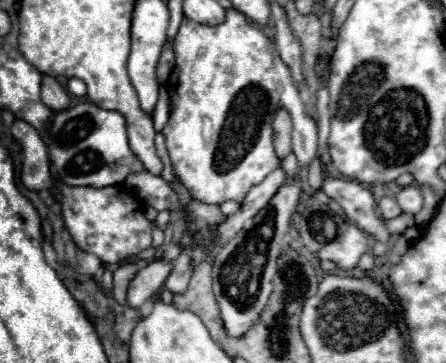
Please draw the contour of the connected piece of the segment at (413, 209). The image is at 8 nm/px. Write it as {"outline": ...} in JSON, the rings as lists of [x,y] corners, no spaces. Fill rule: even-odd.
{"outline":[[[408,185],[408,187],[404,187],[404,189],[396,195],[396,201],[398,201],[398,205],[402,207],[404,213],[412,213],[412,215],[416,215],[416,213],[422,209],[422,205],[424,205],[424,201],[422,201],[422,191],[420,191],[418,185]]]}

